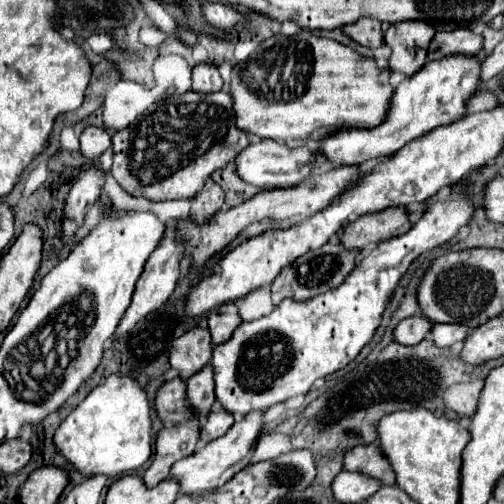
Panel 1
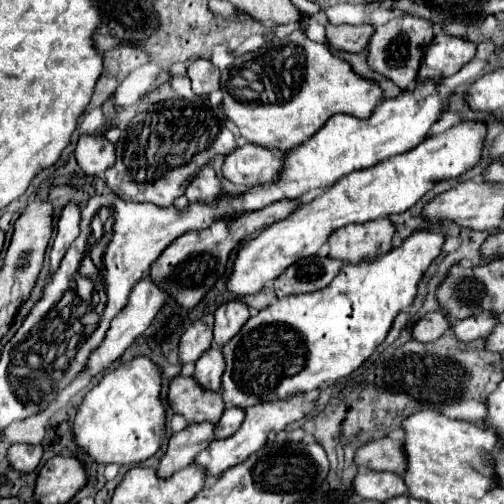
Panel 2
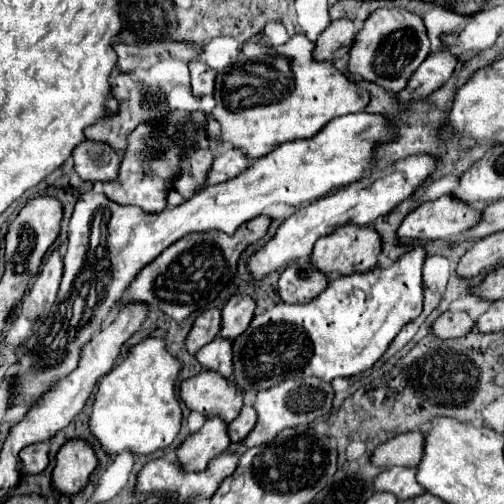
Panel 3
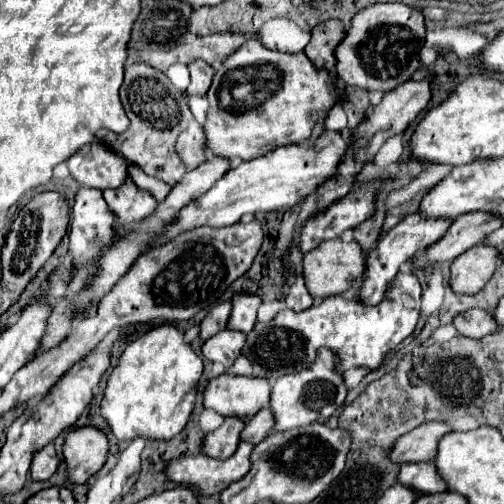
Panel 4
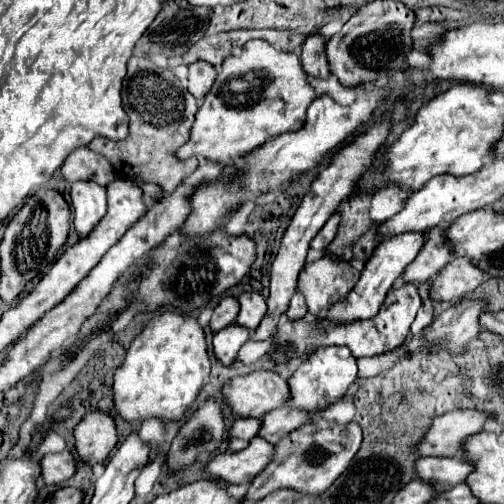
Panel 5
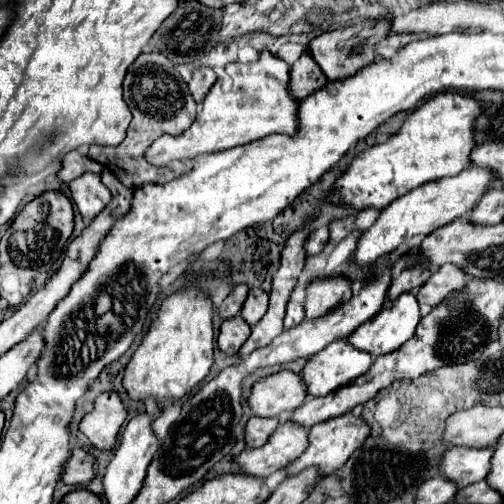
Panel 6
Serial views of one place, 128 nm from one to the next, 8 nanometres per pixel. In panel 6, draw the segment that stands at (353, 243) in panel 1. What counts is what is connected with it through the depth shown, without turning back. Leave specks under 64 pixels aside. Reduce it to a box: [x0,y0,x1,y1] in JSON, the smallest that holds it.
[306,278,352,320]

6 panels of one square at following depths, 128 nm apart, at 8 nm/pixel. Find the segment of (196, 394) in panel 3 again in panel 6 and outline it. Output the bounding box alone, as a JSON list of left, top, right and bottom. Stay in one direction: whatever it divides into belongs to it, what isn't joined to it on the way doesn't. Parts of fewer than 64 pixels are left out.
[248,370,308,416]

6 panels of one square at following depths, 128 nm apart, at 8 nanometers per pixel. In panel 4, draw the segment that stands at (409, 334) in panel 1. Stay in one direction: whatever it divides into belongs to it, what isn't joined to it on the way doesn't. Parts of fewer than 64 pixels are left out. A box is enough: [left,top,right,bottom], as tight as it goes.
[454,308,500,338]

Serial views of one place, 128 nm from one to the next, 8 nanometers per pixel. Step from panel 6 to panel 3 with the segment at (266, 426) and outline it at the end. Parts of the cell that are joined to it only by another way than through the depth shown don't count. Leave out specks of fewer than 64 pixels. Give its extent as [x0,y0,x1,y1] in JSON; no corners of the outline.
[176,418,228,472]

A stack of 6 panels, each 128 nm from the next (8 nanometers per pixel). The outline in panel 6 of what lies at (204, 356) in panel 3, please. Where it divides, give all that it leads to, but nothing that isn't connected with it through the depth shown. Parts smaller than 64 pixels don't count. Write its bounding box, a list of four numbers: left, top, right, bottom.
[218,314,250,356]

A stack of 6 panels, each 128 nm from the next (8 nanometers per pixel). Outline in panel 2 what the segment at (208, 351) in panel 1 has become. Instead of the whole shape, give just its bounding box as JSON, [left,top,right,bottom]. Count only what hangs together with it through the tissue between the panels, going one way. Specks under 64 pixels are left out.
[180,314,214,364]

